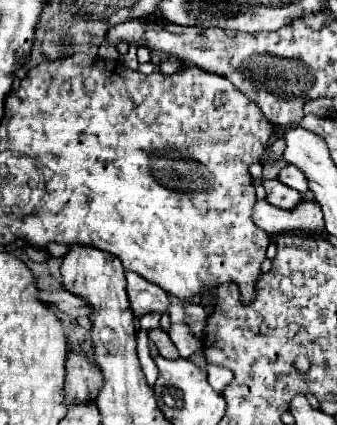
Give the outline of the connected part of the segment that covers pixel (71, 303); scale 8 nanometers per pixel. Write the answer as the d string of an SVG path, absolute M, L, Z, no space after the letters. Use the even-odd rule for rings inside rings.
M41 290L41 296L39 296L43 302L47 302L47 304L53 304L53 306L57 306L59 310L63 310L65 314L69 314L71 318L81 318L81 316L85 316L85 318L89 318L91 314L91 308L89 308L89 304L83 300L83 298L79 298L77 294L71 294L71 292L47 292L47 290Z

